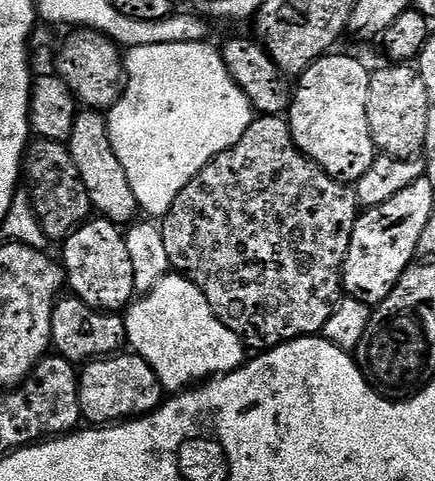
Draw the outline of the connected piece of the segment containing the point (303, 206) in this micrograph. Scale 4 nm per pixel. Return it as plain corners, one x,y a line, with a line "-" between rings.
260,115
252,119
250,126
241,134
241,138
229,150
212,158
197,173
193,182
177,194
173,206
166,216
162,217
161,227
165,238
165,250
169,253
169,262
176,273
192,280
205,294
209,306
217,314
217,318
233,334
242,338
244,345
251,350
276,348
279,344
287,344
290,340
300,340
303,336
317,336
322,333
325,322
335,313
343,292
343,263
349,250
349,242
353,238
355,222
361,215
359,199
355,197
355,189
350,183
335,180
321,166
317,166
293,142
290,123
282,115

